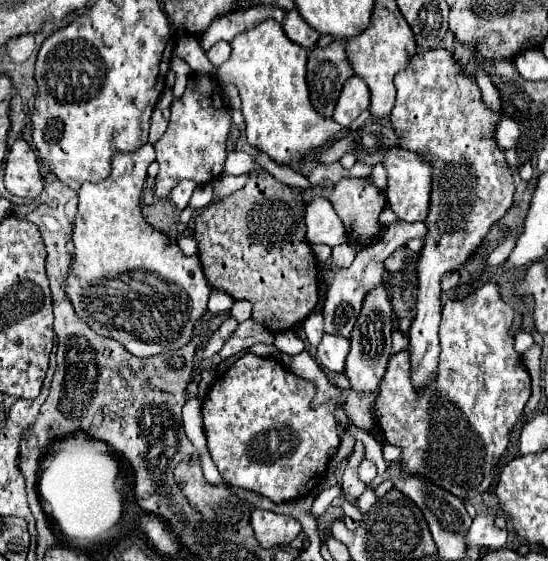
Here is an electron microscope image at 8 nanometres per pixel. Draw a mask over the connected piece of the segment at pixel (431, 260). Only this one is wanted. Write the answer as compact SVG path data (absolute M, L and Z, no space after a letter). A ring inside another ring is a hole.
M447 50L415 54L409 68L395 76L395 88L397 102L391 112L391 124L401 136L401 146L425 154L433 164L431 210L425 220L427 236L417 264L417 316L409 330L411 382L415 392L423 396L437 382L439 280L445 272L461 270L481 246L489 228L505 216L513 204L515 184L503 152L493 142L497 116L483 104L479 86L457 68L455 58Z

